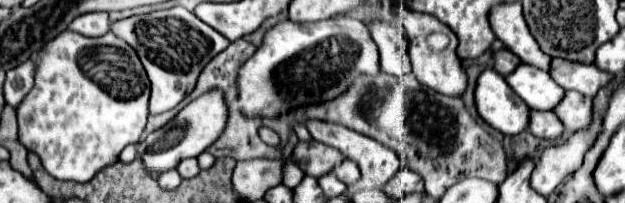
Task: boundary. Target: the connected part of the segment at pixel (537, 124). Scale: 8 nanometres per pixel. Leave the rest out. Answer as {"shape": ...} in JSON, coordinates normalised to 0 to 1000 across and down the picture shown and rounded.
{"shape":[[[846,547],[846,645],[862,685],[898,685],[901,626],[885,547]]]}

